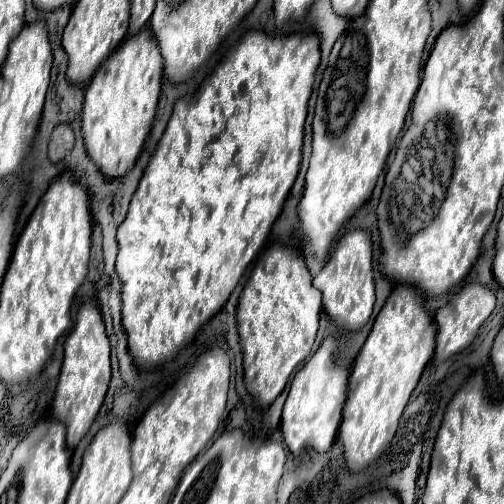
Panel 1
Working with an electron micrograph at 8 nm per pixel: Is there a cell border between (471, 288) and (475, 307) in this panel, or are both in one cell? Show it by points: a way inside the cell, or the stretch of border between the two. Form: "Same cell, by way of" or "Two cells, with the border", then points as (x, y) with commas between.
Same cell, by way of (475, 298)

